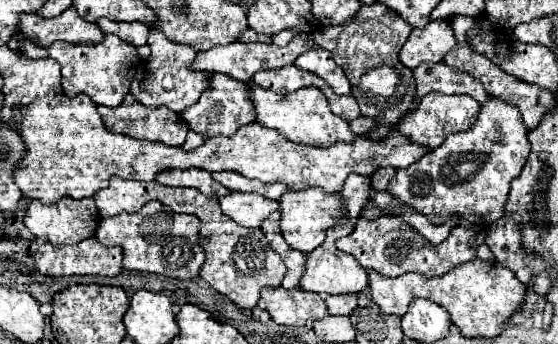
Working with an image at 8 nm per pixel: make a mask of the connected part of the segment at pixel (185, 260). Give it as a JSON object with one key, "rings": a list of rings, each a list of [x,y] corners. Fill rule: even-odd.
{"rings":[[[150,201],[138,213],[120,213],[104,217],[96,231],[102,245],[120,245],[124,249],[122,267],[128,271],[150,271],[176,279],[194,279],[204,263],[204,251],[198,239],[196,215],[170,211],[164,203]]]}

